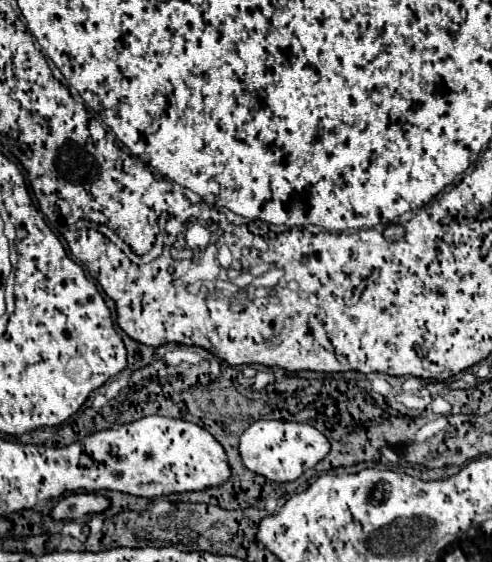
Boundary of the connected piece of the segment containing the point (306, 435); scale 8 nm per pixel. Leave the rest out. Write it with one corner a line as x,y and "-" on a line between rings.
275,419
255,421
241,435
241,443
239,443
243,465
253,473
263,475
265,479
279,483
299,479
305,471
315,467
329,451
331,451
331,443
315,427
307,423
291,423
291,421
275,421

